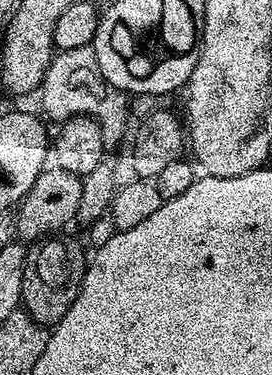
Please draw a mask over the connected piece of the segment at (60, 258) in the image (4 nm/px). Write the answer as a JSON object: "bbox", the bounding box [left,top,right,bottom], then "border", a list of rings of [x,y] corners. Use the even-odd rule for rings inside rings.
{"bbox":[21,236,85,328],"border":[[[48,236],[27,246],[21,306],[44,328],[54,328],[69,312],[83,283],[85,254],[83,258],[82,248],[73,239],[63,237],[67,236]]]}

